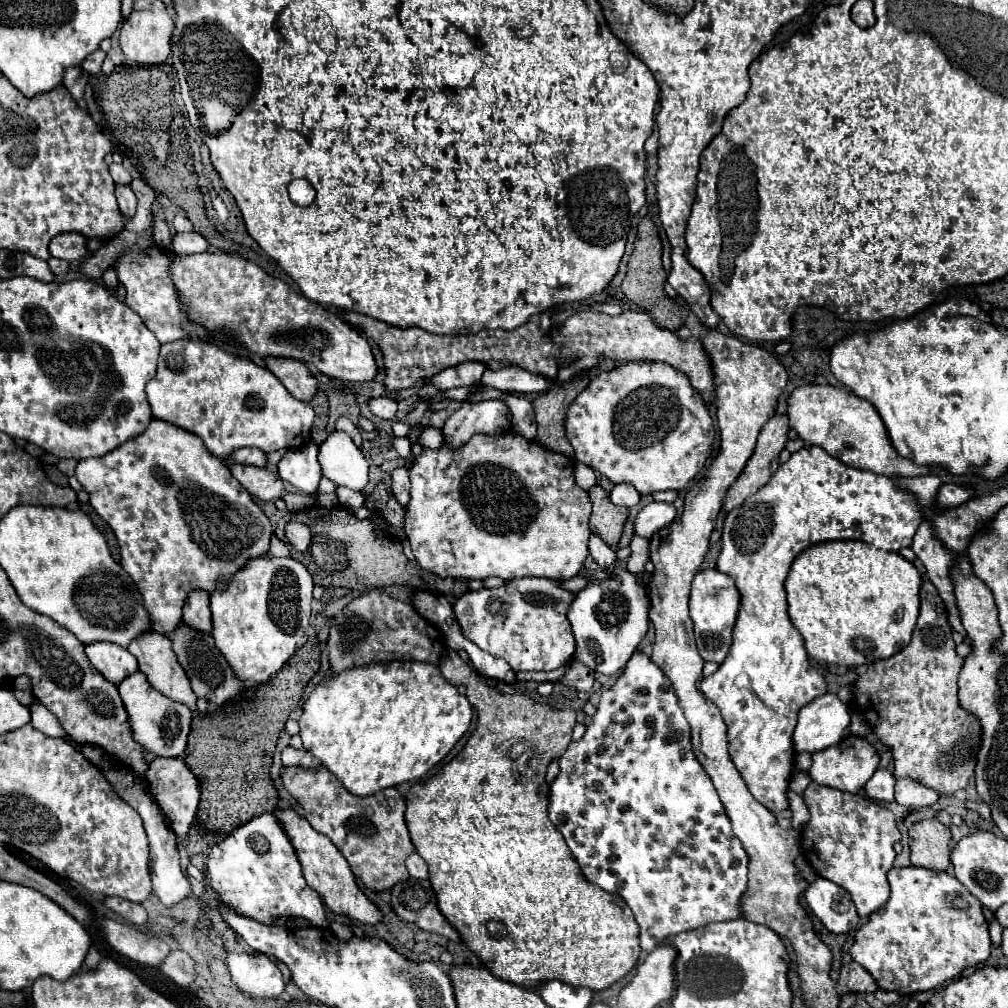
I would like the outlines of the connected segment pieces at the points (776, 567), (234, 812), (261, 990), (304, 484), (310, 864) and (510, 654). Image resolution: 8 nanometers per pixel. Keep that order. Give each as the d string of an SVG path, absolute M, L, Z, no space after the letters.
M813 445L803 447L801 451L793 453L787 463L781 463L771 481L763 485L755 495L751 495L741 507L729 511L725 519L717 569L729 575L735 581L735 587L739 587L741 607L733 629L731 651L721 667L711 677L705 677L701 681L701 691L719 707L725 719L731 761L745 779L753 797L773 813L789 809L787 793L795 767L793 729L797 723L797 713L803 705L827 693L825 677L809 665L801 635L793 629L787 615L787 597L783 583L789 567L793 559L809 545L835 539L865 541L883 551L899 551L901 547L911 547L913 535L923 521L919 507L921 505L917 503L917 497L911 495L911 491L899 489L889 477L843 467L839 459Z
M309 637L303 651L297 651L271 681L253 685L251 689L245 687L239 699L193 719L183 759L201 783L197 821L205 831L229 833L245 821L277 807L279 795L269 769L285 719L271 719L271 715L289 715L301 703L307 683L319 671L319 657L321 647L315 647L315 639Z
M227 953L227 971L253 997L277 997L285 989L279 965L261 953Z
M311 443L305 449L291 449L279 461L279 477L291 483L295 489L313 495L321 479L321 467L317 461L317 445Z
M283 809L283 811L275 811L275 817L277 821L281 823L285 835L289 837L297 857L299 857L299 863L303 867L303 875L305 875L305 881L309 883L311 889L315 889L323 903L335 911L335 913L341 913L341 915L349 915L357 921L363 921L363 923L369 923L369 925L375 925L381 921L381 913L379 909L361 893L361 889L357 887L357 881L355 881L355 875L347 863L347 859L341 855L341 851L331 843L331 839L327 839L325 835L319 835L309 823L305 817L301 817L297 811L293 809Z
M523 577L505 581L505 585L495 589L479 589L467 591L453 603L455 619L463 631L463 635L473 641L479 649L505 659L513 671L555 671L567 665L577 649L571 623L567 619L569 607L575 601L575 591L563 587L561 579L547 577Z

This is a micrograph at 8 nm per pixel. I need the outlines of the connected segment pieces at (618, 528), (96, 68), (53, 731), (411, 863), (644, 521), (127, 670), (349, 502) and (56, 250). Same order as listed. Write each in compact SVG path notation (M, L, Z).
M595 485L589 489L589 497L593 503L593 515L591 515L591 533L599 535L609 547L617 547L621 533L623 533L623 525L625 519L629 515L629 509L621 509L615 507L609 501L609 493Z
M97 49L95 53L91 53L85 61L83 61L83 69L89 73L89 75L99 75L101 73L101 65L103 65L103 61L105 61L105 53L101 51L101 49Z
M37 701L31 705L31 725L35 725L35 729L47 733L49 737L59 737L59 739L69 737L67 731L61 727L59 719L55 719L55 715Z
M413 853L409 859L407 859L407 871L409 871L409 875L413 877L413 879L427 879L427 875L429 875L429 871L427 871L427 863L417 855L417 853Z
M651 503L643 507L635 519L635 533L651 537L659 529L667 527L675 519L675 505Z
M93 643L91 647L85 647L85 653L93 667L115 685L139 671L135 655L131 655L127 649L115 647L113 643Z
M339 487L335 491L339 505L341 507L347 507L349 511L359 511L363 505L365 505L365 495L363 493L355 493L351 489L346 487Z
M59 233L59 235L55 235L51 239L49 253L53 257L65 259L65 261L83 259L87 255L87 251L85 251L85 237L79 235L79 233Z

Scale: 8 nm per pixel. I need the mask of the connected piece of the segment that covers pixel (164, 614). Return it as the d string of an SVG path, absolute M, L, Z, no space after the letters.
M151 419L149 427L135 439L101 455L81 459L75 477L91 495L93 509L111 525L121 549L121 565L137 583L143 603L151 615L157 633L169 633L181 619L187 593L195 587L213 593L217 581L227 583L229 577L255 555L269 551L273 527L253 497L231 477L229 467L207 451L203 441L167 421Z

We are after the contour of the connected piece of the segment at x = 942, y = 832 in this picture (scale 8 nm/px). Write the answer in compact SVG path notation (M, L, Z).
M937 819L919 821L909 829L911 863L945 871L951 863L951 831Z

